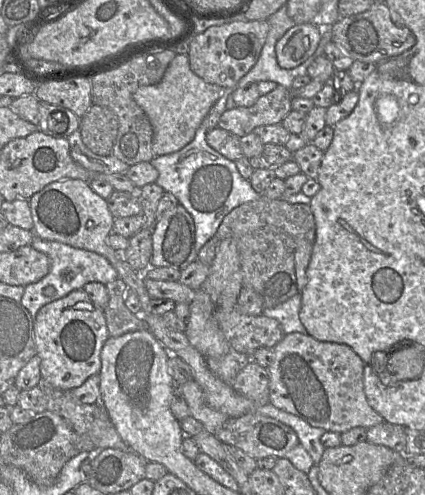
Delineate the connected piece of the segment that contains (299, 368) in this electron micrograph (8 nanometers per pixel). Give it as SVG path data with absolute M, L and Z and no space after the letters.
M290 333L274 348L274 360L268 366L269 403L287 413L295 415L312 427L342 434L355 427L371 428L384 422L367 402L363 388L363 362L347 345L322 342L308 334Z

